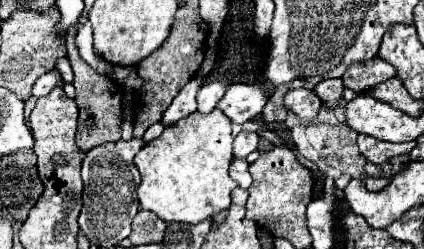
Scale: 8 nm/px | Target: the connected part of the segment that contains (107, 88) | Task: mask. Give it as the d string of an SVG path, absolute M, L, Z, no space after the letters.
M76 26L70 28L68 36L66 36L66 50L68 50L68 58L74 70L74 88L76 88L76 104L80 110L78 116L78 132L76 132L76 144L78 148L86 154L90 152L94 146L106 144L106 142L118 142L122 138L122 84L108 80L104 76L100 76L94 68L90 68L80 56L78 50L74 46L74 36L76 36Z

